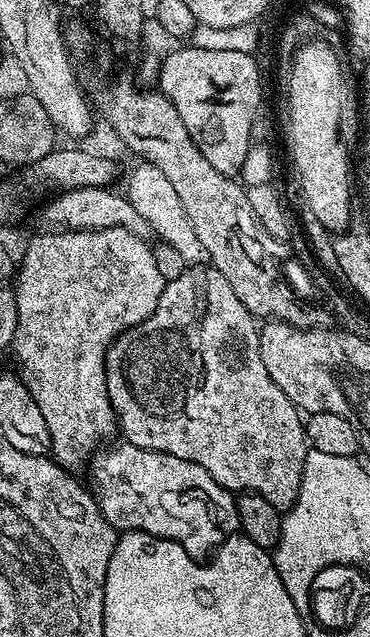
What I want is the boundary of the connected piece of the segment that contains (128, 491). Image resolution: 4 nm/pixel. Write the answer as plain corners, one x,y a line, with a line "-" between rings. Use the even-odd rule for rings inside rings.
124,440
118,442
118,446
106,445
98,449
91,459
91,467
93,466
91,493
97,499
101,515
114,530
118,532
138,530
155,536
155,532
151,531
161,532
163,502
169,502
169,497
173,499
177,492
181,494
183,490
189,488
201,488
209,492
213,500
221,506
218,516
219,528
227,536
240,531
236,497
222,488
203,468
199,468
199,464
191,464
191,460
179,460
179,456
139,448

